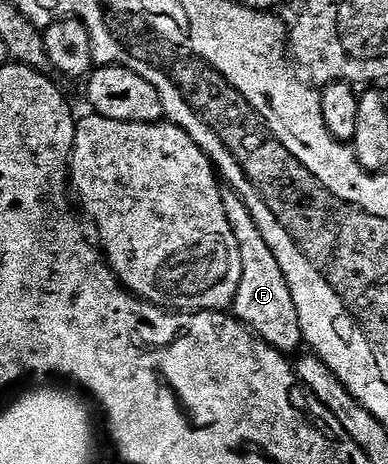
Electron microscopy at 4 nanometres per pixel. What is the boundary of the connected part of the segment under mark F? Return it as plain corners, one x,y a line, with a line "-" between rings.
229,185
221,188
220,201
232,231
236,237
236,245
240,251
240,285
236,285
236,293
232,304
232,314
238,322
243,323
246,330
251,331
258,339
263,339
268,346
283,353
297,352
303,346
300,317
296,317
296,305
292,301
292,293
288,289
288,281
280,269
280,263
268,249
268,241
252,221
252,213
244,201

